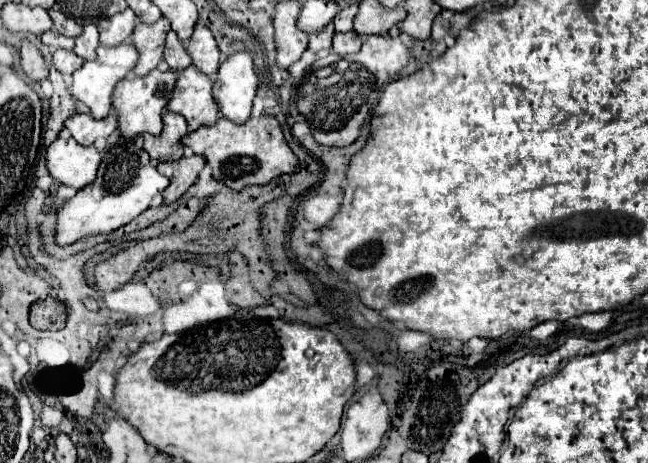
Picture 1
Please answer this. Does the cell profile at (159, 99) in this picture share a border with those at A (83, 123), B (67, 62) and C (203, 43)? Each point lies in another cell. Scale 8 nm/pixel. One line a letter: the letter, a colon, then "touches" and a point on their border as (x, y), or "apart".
A: touches (116, 119)
B: apart
C: apart

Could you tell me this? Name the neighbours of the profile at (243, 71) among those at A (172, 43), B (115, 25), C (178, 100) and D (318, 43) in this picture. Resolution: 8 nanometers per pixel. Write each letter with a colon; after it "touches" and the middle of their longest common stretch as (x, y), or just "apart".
A: apart
B: apart
C: touches (215, 98)
D: apart

